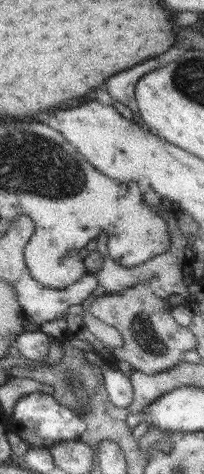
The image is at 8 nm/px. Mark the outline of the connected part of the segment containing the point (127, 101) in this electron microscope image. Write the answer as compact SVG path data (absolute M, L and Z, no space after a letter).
M148 59L148 61L142 61L142 63L134 65L134 67L126 69L126 71L120 71L120 73L108 77L106 91L110 93L110 97L114 97L116 101L126 105L133 114L137 114L139 111L134 97L134 83L144 73L148 73L148 71L152 71L156 67L158 67L158 63L152 63L152 59Z

